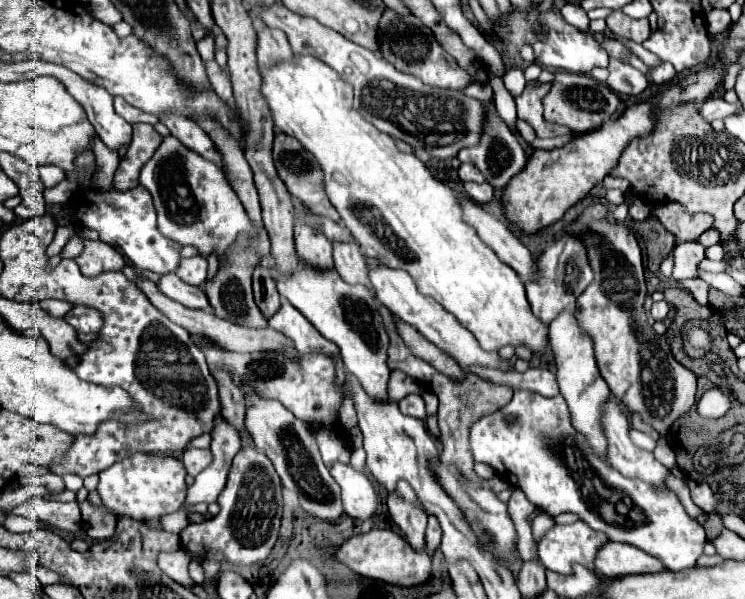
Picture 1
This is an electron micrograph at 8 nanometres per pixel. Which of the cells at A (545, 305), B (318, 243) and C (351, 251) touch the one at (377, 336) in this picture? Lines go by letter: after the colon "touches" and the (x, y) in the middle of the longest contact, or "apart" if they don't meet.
A: apart
B: touches (316, 268)
C: touches (350, 283)

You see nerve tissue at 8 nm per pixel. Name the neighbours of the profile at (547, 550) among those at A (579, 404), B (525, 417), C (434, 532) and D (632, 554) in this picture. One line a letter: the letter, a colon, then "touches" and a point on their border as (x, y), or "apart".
A: apart
B: touches (594, 529)
C: apart
D: touches (597, 554)

